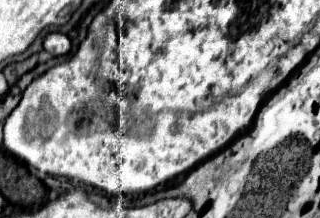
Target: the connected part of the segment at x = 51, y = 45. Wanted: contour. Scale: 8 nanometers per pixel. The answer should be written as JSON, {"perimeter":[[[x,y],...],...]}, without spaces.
{"perimeter":[[[52,32],[44,38],[44,50],[50,52],[52,56],[66,56],[72,48],[72,42],[68,36],[60,34],[60,32]]]}

